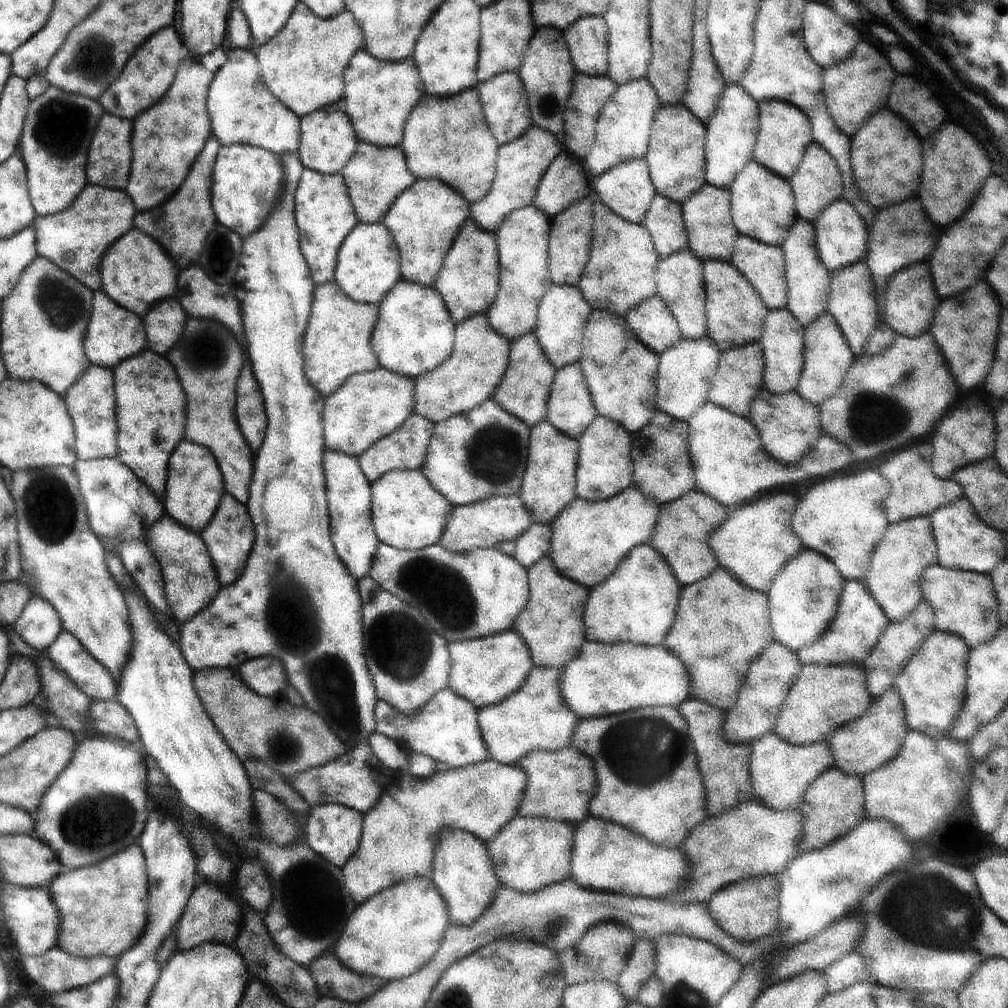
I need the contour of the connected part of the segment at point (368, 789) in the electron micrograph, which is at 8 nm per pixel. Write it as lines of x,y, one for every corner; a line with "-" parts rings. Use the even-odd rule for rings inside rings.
362,743
341,754
334,761
292,775
287,783
300,794
310,808
313,805
336,803
368,813
382,794
382,786
376,782
376,768
378,768
378,760
371,746
369,743

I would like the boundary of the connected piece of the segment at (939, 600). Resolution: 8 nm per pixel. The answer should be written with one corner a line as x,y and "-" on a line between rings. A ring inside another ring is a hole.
941,564
930,566
930,570
926,570
926,578
922,578
922,592
937,613
938,630
957,634
969,643
972,650
997,636
1000,608
994,587
987,574
950,569

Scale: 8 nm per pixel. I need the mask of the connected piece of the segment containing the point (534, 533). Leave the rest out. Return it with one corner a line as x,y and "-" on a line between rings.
533,523
518,537
513,555
527,569
548,554
551,537
551,525

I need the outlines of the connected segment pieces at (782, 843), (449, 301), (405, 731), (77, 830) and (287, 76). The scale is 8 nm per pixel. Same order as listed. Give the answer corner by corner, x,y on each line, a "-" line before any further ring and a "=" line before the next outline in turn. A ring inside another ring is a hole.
752,798
749,801
742,801
720,816
714,818
712,815
708,816
710,818
706,818
706,822
701,822
702,826
696,825
693,832
680,845
680,854
687,862
687,868
683,883
666,896
673,905
708,903
714,894
728,885
764,875
779,875
788,868
790,861
799,855
798,842
800,842
800,830
803,826
798,809
774,810
762,800
=
473,218
466,221
466,230
461,230
453,242
452,248
446,257
445,268
442,269
442,276
438,277
437,285
434,287
441,297
446,301
446,306
452,311
454,322
468,320
472,314
486,312
498,290
498,272
501,272
498,266
498,248
496,248
496,234
494,232
482,232
477,224
472,222
-
466,274
474,276
474,280
480,278
480,288
476,292
470,292
470,286
464,286
464,280
468,278
-
468,290
468,292
466,292
=
450,687
436,694
417,713
405,715
397,711
390,703
377,702
377,729
380,734
400,743
406,750
433,758
435,762
444,762
451,768
488,761
491,756
484,735
478,726
477,716
480,709
469,699
462,697
=
114,736
86,739
77,748
69,768
46,793
36,814
35,835
53,847
70,869
96,865
136,844
152,813
146,788
147,766
144,748
127,739
=
304,3
298,6
298,14
289,19
290,26
286,26
286,30
281,30
276,40
270,42
274,48
268,48
268,52
259,50
258,62
261,62
263,81
274,96
278,94
276,97
299,118
318,109
338,107
338,102
346,96
346,66
354,52
366,50
366,34
362,34
362,25
346,10
332,18
332,22
316,18

